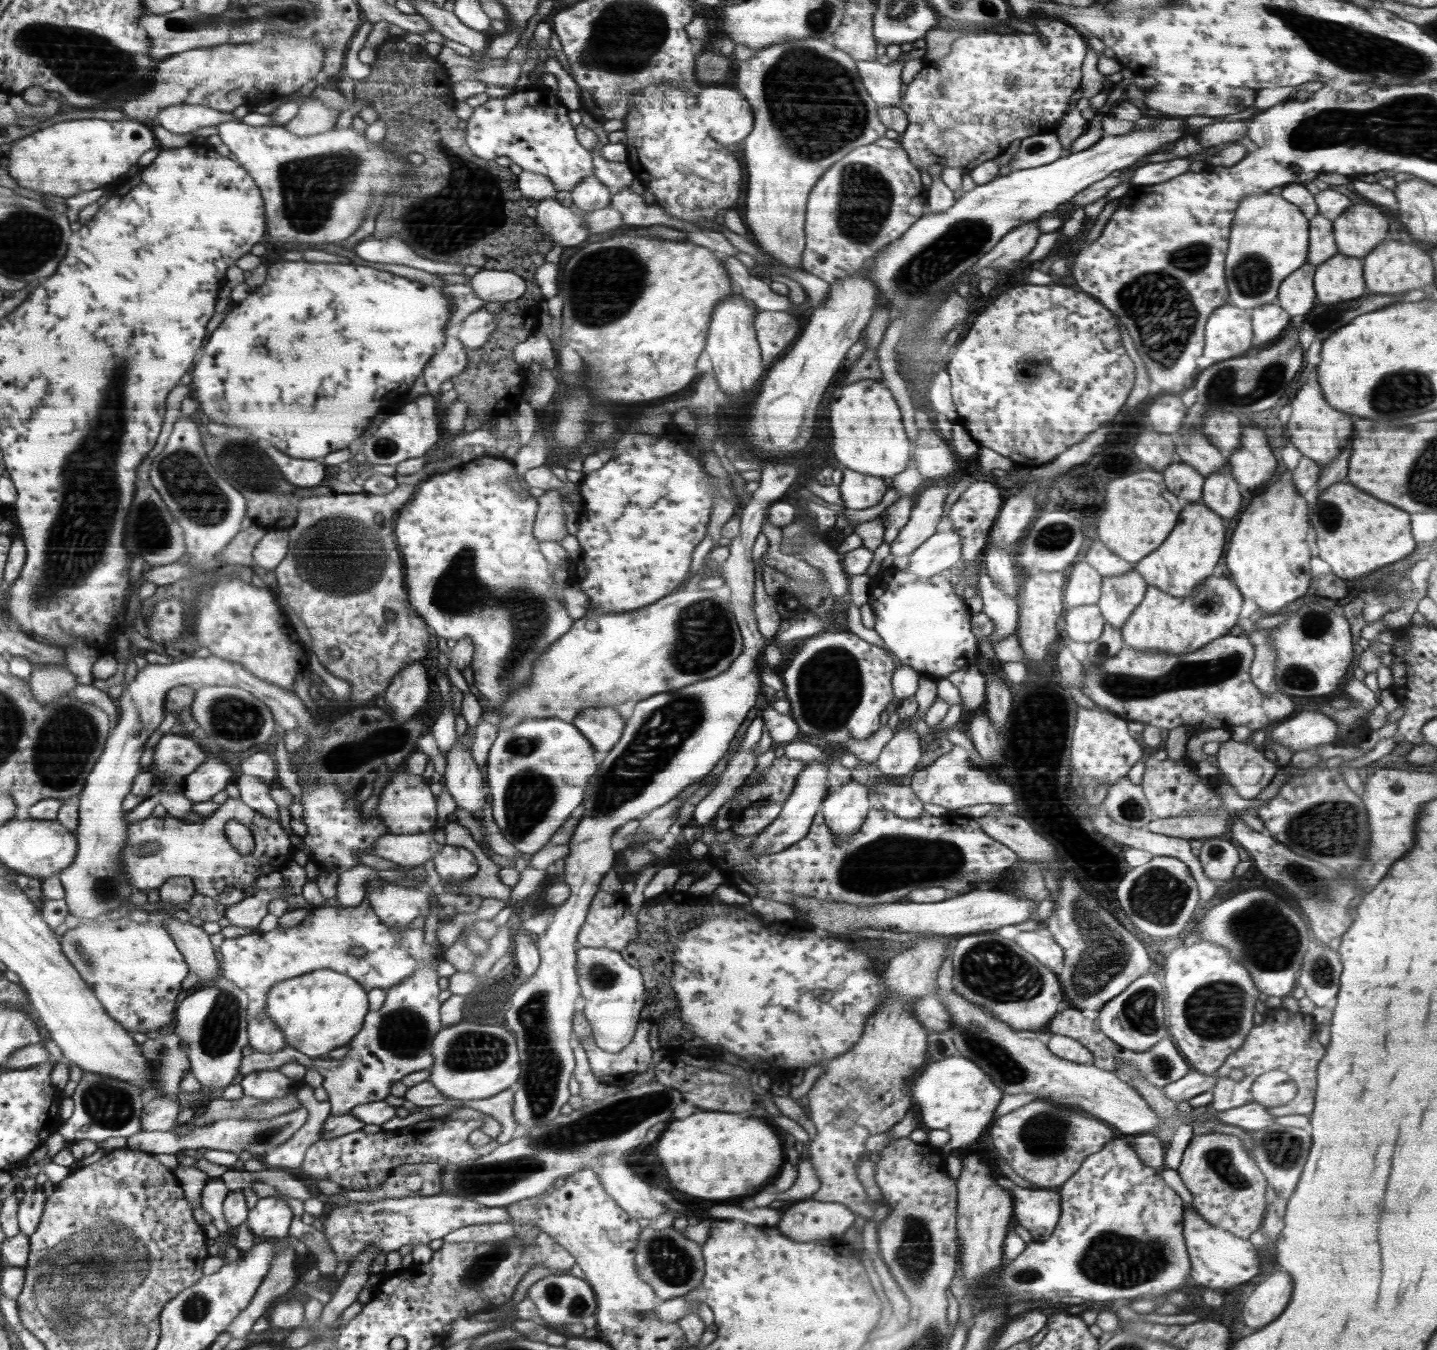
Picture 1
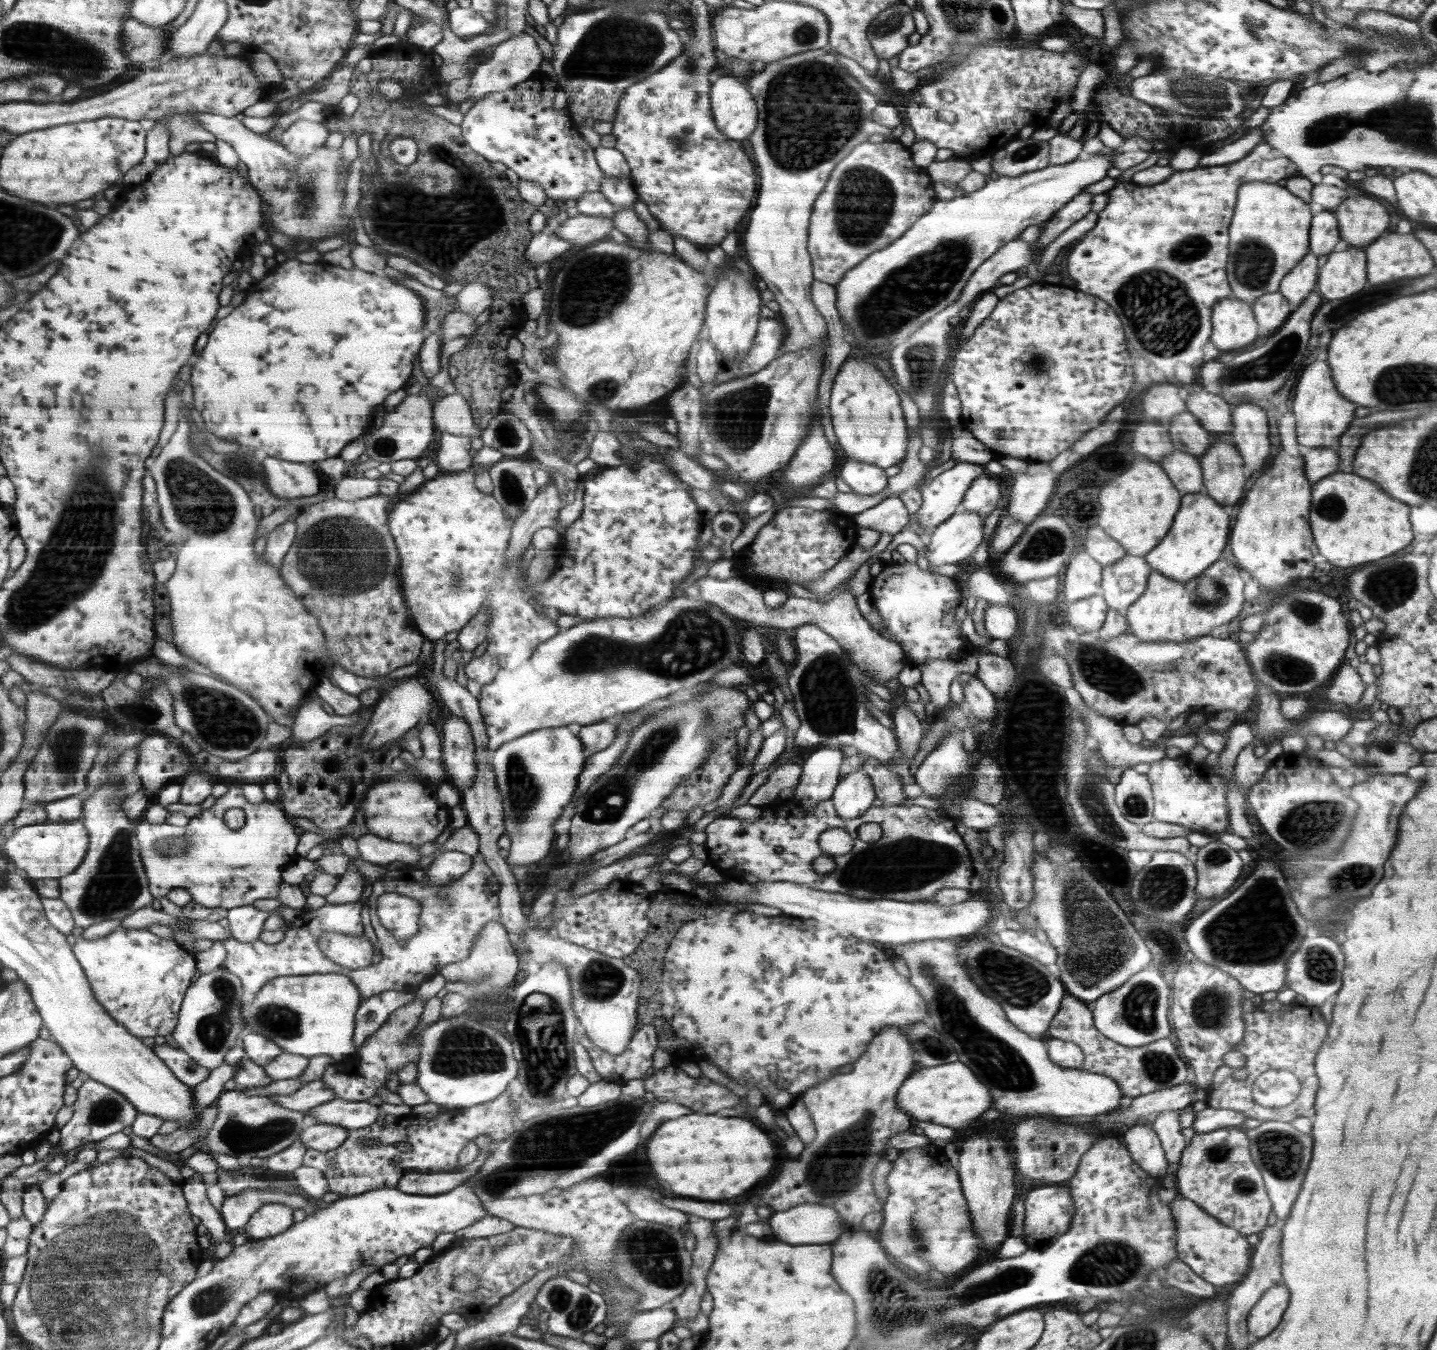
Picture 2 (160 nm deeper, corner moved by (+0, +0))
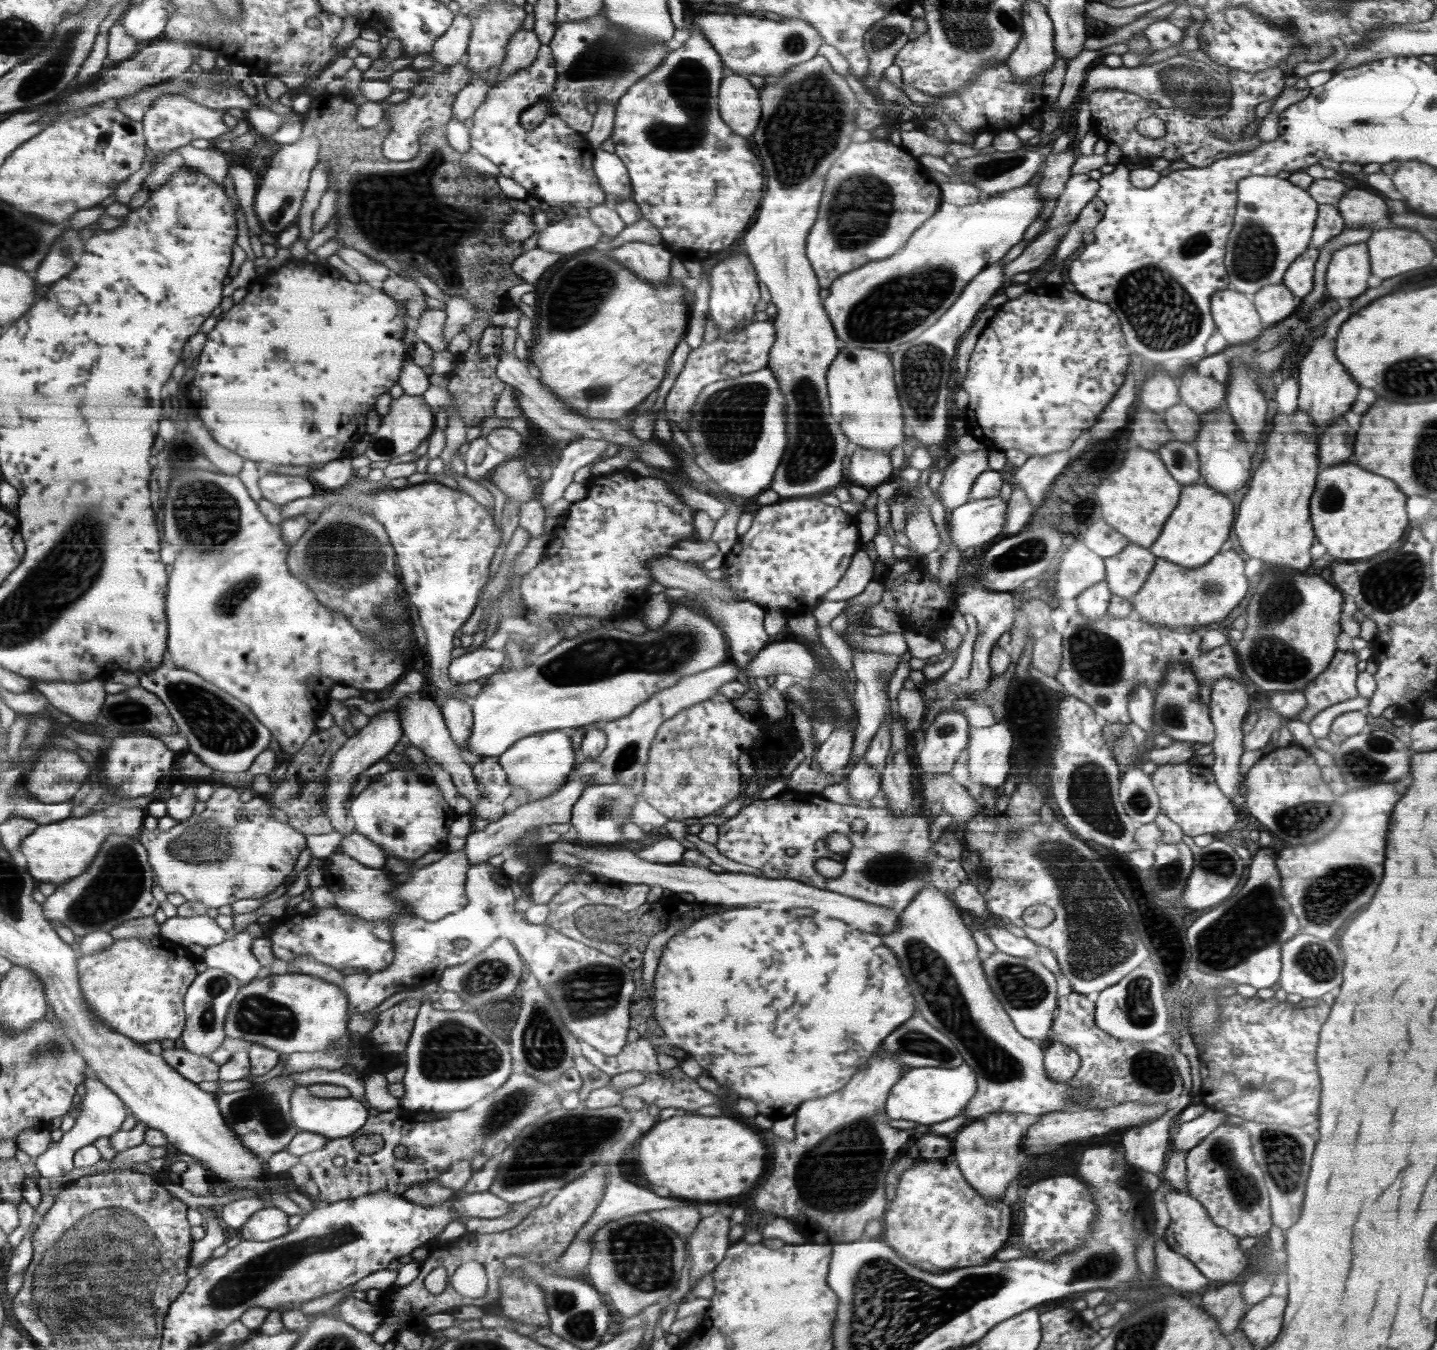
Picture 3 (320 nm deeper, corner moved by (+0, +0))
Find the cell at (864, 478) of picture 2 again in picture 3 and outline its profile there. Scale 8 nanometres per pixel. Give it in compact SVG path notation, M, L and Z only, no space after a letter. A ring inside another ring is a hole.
M854 446L850 460L850 478L860 486L880 486L892 476L890 456L863 446Z

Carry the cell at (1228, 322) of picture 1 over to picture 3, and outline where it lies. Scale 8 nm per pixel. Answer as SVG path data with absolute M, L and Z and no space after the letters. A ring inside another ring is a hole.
M1228 288L1211 296L1212 318L1228 344L1242 344L1263 331L1261 320L1252 299Z

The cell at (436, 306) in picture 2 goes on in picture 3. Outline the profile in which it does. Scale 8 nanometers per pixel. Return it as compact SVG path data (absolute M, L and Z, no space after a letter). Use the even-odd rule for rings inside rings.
M389 274L379 285L386 295L394 296L394 299L406 308L406 314L412 319L418 320L422 312L428 308L426 295L413 278Z

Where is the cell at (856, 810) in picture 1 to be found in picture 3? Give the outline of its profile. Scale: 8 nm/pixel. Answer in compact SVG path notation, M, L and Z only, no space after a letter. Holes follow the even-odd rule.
M862 760L849 767L843 774L853 801L867 804L881 788L881 774L868 762Z

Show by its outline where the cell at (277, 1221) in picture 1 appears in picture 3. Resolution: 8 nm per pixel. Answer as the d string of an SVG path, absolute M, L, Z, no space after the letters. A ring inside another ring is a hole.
M272 1205L252 1214L239 1230L243 1240L256 1241L274 1240L290 1232L288 1216Z

